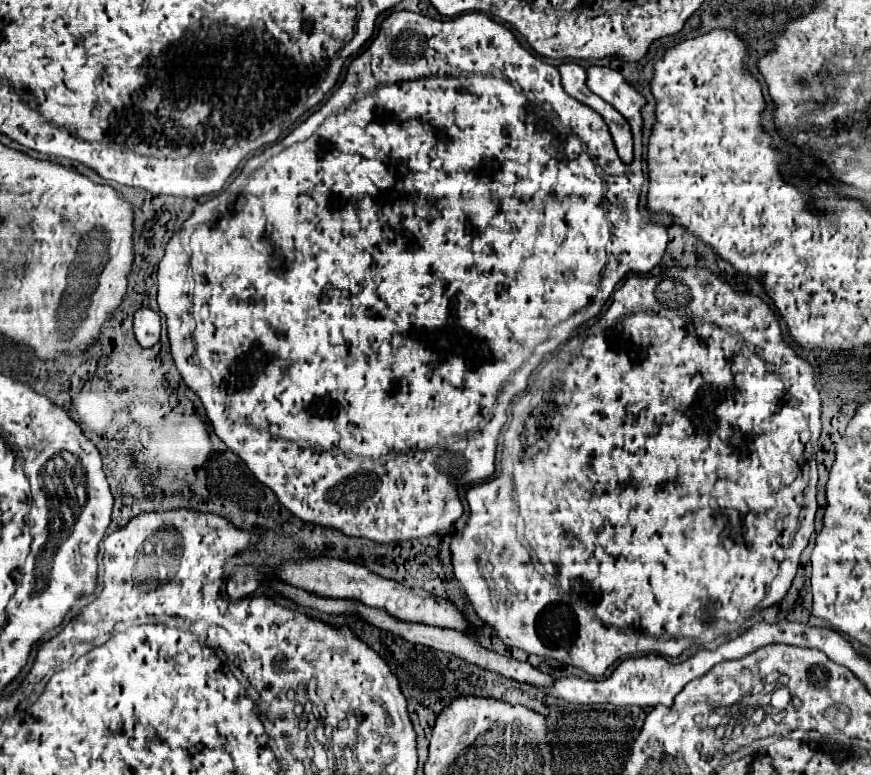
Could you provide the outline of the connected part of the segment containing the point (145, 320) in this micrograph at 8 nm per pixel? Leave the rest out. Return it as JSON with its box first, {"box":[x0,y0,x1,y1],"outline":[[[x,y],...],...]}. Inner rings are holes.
{"box":[134,307,162,347],"outline":[[[142,307],[134,313],[134,335],[142,347],[152,347],[158,343],[160,325],[162,325],[160,313],[148,307]]]}

